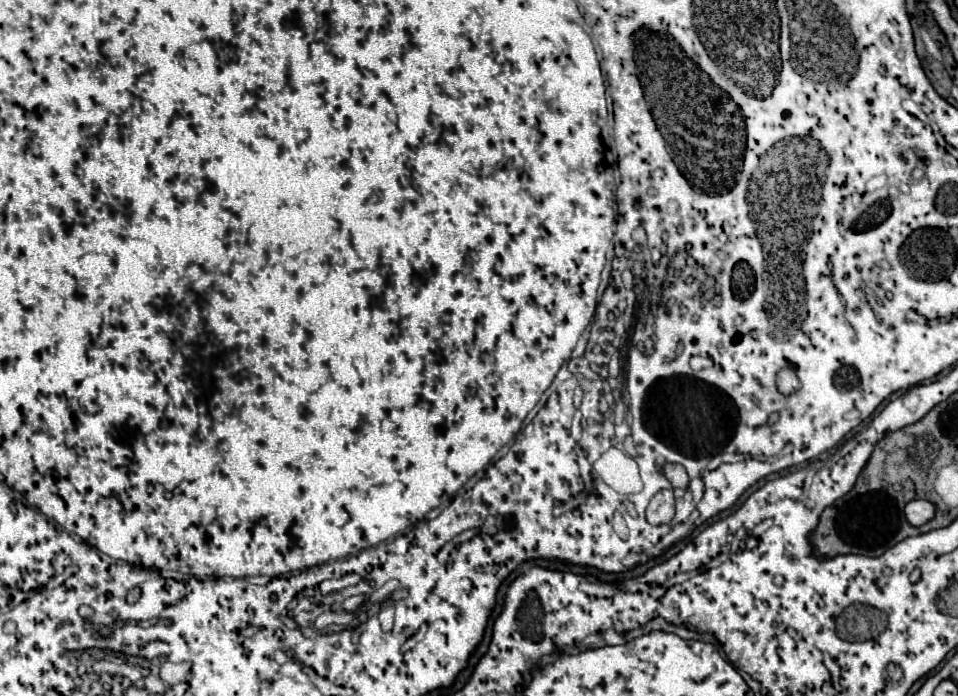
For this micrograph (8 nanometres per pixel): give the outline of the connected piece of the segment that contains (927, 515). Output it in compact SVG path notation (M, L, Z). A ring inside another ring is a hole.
M909 501L907 507L905 507L907 521L915 527L919 527L919 525L927 523L929 519L933 519L933 513L935 513L935 507L929 501Z

